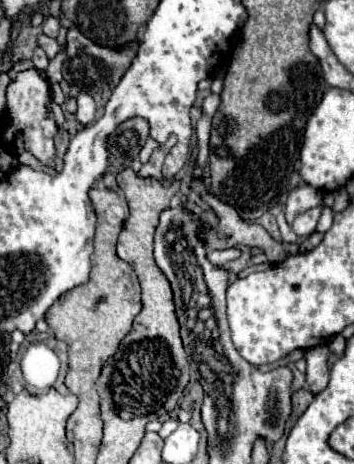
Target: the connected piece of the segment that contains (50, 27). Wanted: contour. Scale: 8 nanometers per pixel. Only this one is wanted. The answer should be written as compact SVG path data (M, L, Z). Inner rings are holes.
M47 16L45 20L43 20L43 34L47 34L47 36L51 36L51 38L57 38L57 34L59 34L59 20L57 18L53 18L53 16Z

